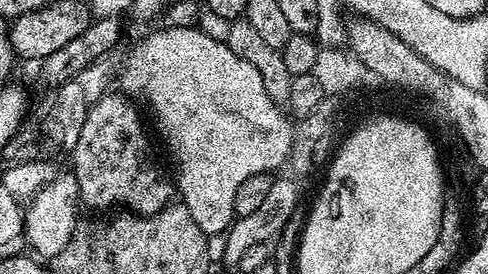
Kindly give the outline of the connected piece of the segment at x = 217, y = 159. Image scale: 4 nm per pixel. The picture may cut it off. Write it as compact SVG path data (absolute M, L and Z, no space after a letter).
M189 26L188 28L161 28L153 34L147 33L141 39L139 46L131 52L126 58L126 63L122 66L122 75L117 76L121 93L135 103L147 106L154 113L154 126L158 129L158 134L162 137L162 142L166 145L166 150L170 153L170 158L174 161L174 168L178 172L176 174L176 194L180 199L181 205L188 208L188 212L192 212L192 220L196 220L196 224L207 236L222 236L230 229L231 222L234 221L236 215L234 213L234 201L236 200L236 188L240 188L240 184L244 184L244 180L248 180L250 176L257 174L273 175L274 170L278 170L282 165L286 166L291 161L293 152L293 140L295 123L292 121L291 115L287 113L281 105L277 106L275 95L268 92L268 88L264 88L264 80L260 80L260 72L256 72L256 68L252 68L252 64L248 64L248 60L244 60L240 56L236 56L236 52L232 52L232 48L228 48L225 42L214 40L205 34L199 28Z

